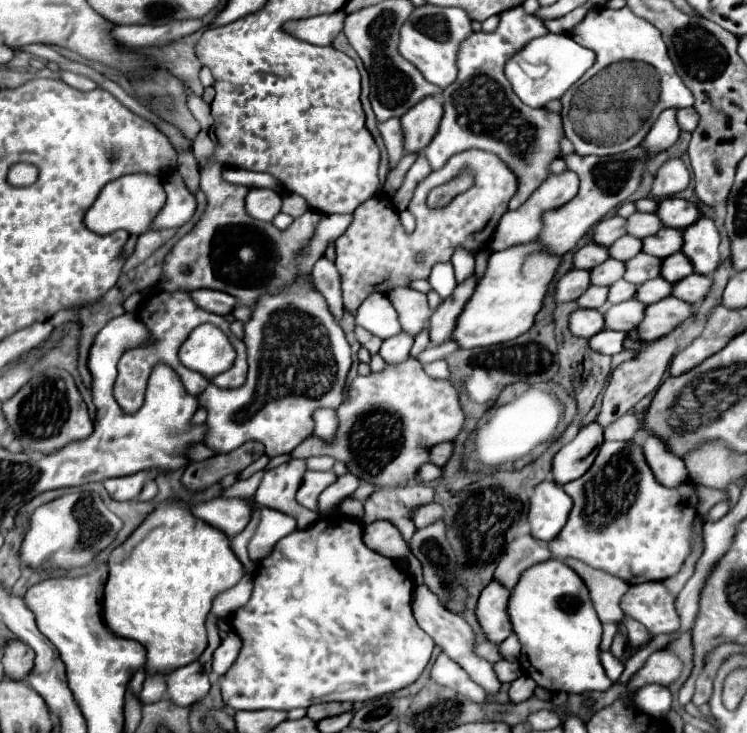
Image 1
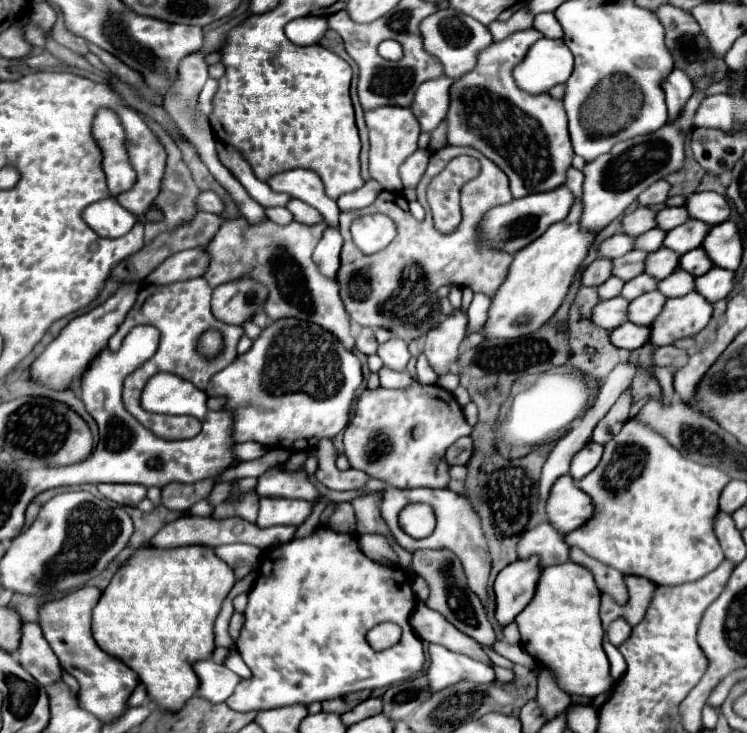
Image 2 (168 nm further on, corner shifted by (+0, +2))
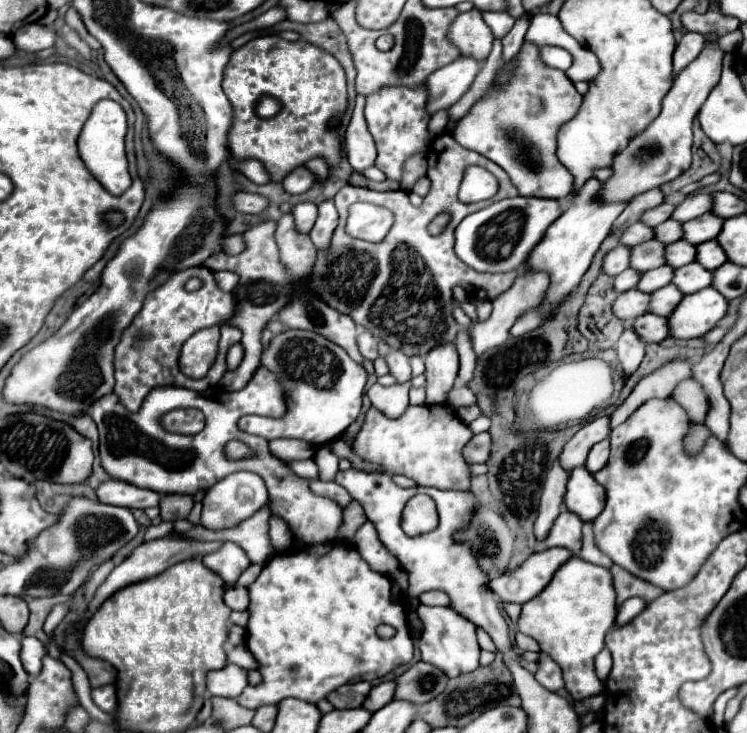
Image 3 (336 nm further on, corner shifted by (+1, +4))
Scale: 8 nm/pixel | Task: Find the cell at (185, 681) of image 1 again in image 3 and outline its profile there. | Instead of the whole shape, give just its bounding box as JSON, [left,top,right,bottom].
[208,663,246,697]

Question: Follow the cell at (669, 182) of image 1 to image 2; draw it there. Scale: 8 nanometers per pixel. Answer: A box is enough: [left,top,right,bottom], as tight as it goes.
[637,179,671,207]

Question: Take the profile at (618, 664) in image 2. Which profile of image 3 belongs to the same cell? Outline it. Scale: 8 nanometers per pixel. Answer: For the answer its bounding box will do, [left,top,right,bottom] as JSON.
[596,647,612,681]

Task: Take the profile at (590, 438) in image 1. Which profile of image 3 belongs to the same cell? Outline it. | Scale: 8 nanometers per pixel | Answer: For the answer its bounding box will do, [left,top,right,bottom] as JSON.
[584,439,610,473]

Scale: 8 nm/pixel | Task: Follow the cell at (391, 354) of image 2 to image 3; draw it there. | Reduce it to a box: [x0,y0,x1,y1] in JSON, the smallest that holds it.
[384,349,412,383]

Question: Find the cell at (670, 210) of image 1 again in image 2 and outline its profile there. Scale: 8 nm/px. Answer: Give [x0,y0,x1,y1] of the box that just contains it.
[685,191,731,225]

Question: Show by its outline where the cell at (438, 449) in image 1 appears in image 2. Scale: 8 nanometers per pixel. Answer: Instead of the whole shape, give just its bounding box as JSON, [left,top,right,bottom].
[447,437,473,465]

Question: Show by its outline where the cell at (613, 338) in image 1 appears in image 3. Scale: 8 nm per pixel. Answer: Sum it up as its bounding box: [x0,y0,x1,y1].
[630,313,668,343]

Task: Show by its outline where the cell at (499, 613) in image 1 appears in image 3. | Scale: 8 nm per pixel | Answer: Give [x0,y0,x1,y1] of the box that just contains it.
[490,547,570,605]

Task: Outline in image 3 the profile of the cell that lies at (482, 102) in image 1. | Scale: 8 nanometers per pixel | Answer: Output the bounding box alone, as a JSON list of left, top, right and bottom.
[452,41,582,199]

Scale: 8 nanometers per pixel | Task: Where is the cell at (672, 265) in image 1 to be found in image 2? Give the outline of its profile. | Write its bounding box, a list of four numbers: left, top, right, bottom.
[681,247,713,275]

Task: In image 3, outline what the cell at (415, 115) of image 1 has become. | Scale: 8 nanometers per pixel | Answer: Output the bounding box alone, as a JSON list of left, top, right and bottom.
[428,57,478,115]

